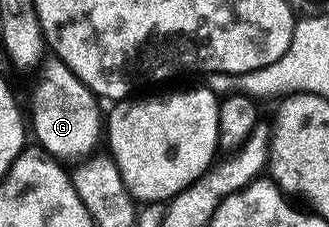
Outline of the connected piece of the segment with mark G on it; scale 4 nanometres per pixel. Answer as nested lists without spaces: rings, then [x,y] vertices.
[[[54,55],[48,56],[38,66],[37,72],[29,123],[33,125],[40,148],[63,161],[69,157],[77,159],[91,155],[98,148],[96,145],[98,141],[100,144],[103,135],[103,113],[99,111],[98,98]]]

